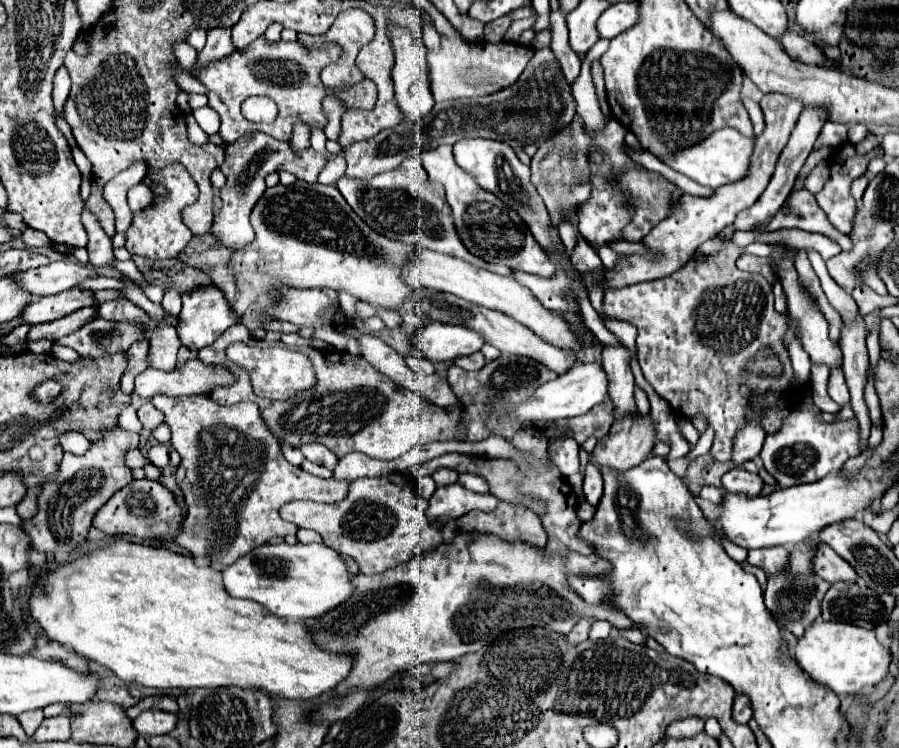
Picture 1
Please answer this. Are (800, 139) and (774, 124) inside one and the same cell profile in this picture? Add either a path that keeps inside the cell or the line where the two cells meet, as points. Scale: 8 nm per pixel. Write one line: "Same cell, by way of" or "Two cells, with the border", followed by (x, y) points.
Two cells, with the border (753, 204), (757, 202), (757, 199), (767, 188), (779, 162), (779, 157), (787, 146), (791, 133), (799, 120), (799, 115), (804, 108)

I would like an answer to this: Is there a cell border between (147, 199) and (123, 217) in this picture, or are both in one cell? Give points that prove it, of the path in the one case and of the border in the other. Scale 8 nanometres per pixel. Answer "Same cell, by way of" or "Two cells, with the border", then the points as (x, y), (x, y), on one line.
Two cells, with the border (134, 212), (129, 207), (127, 193), (129, 192), (129, 189), (131, 187), (134, 187), (135, 185), (144, 182)

